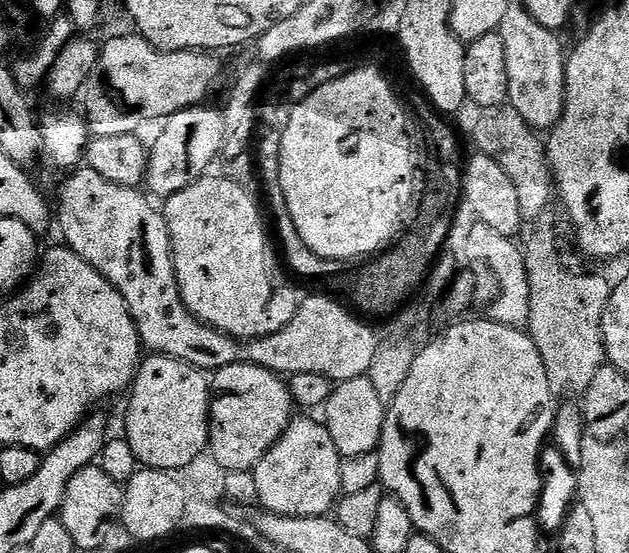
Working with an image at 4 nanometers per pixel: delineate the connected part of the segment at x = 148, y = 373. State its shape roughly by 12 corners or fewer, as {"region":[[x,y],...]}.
{"region":[[148,355],[125,439],[140,465],[176,470],[208,451],[200,369]]}

